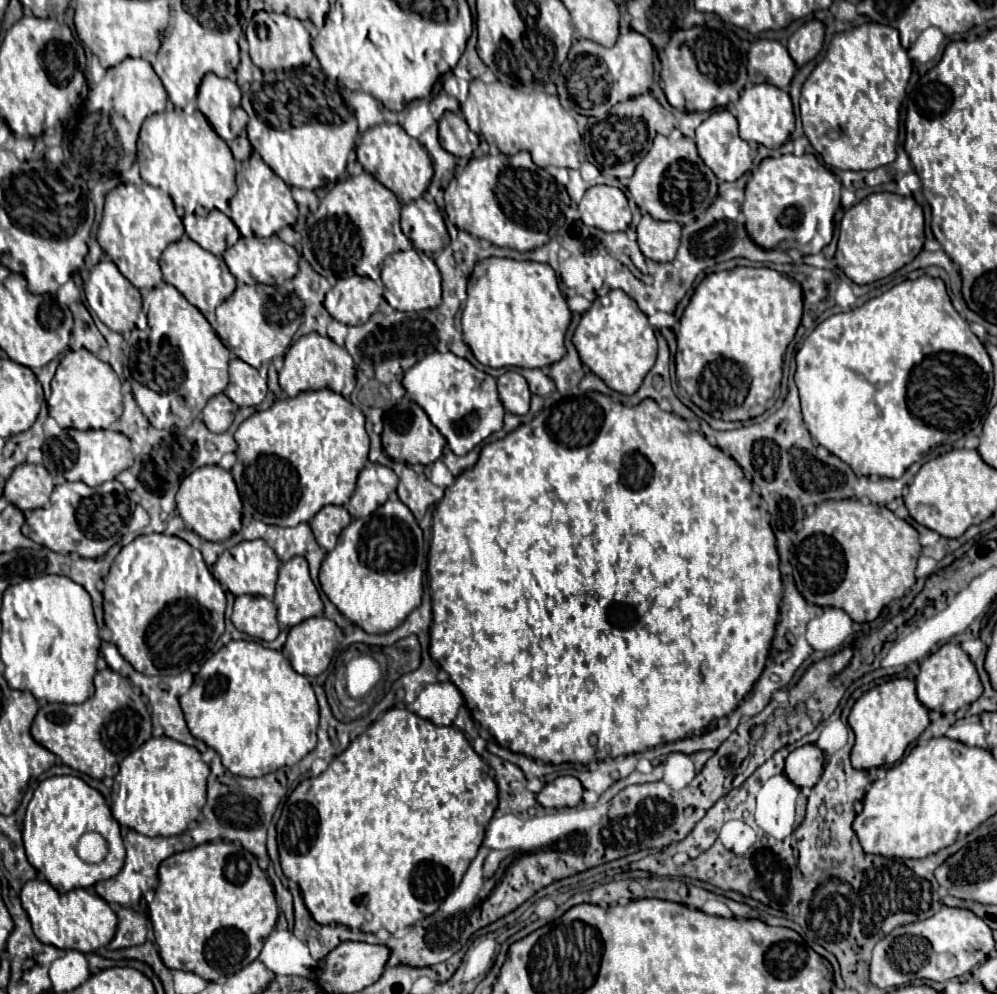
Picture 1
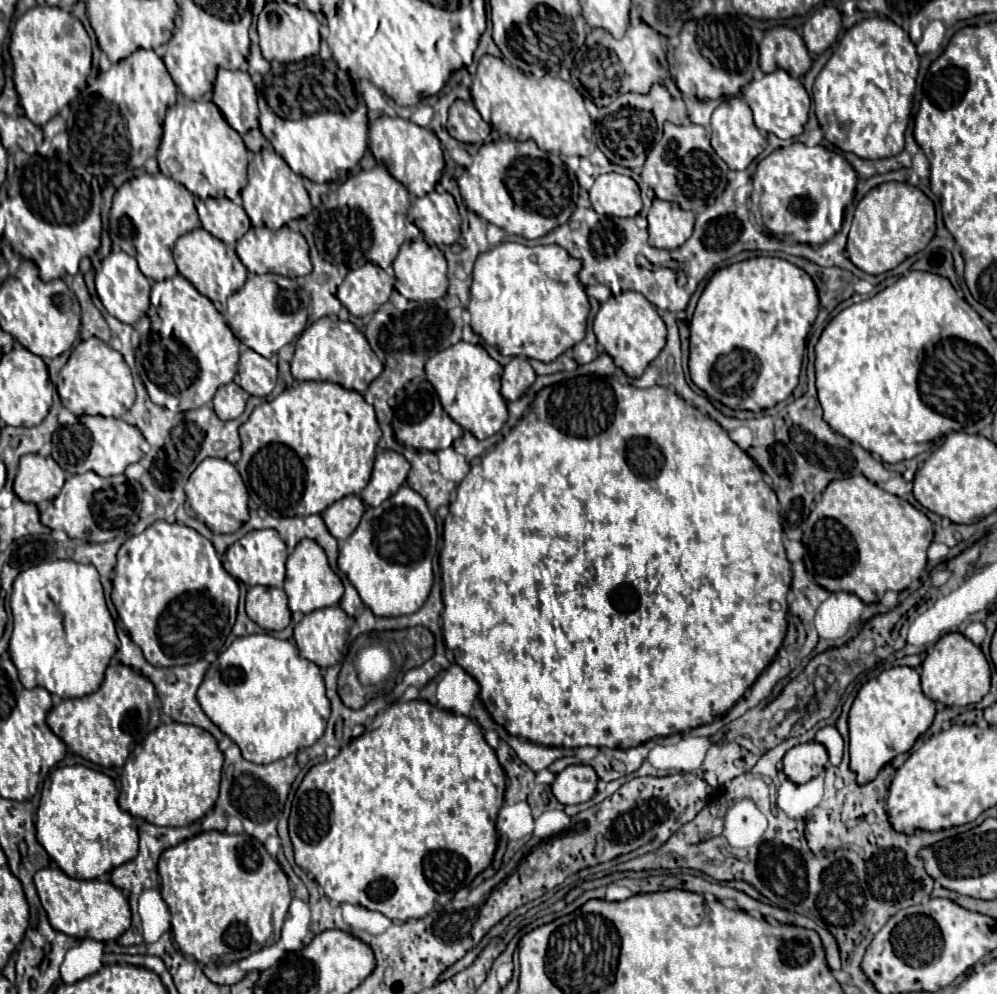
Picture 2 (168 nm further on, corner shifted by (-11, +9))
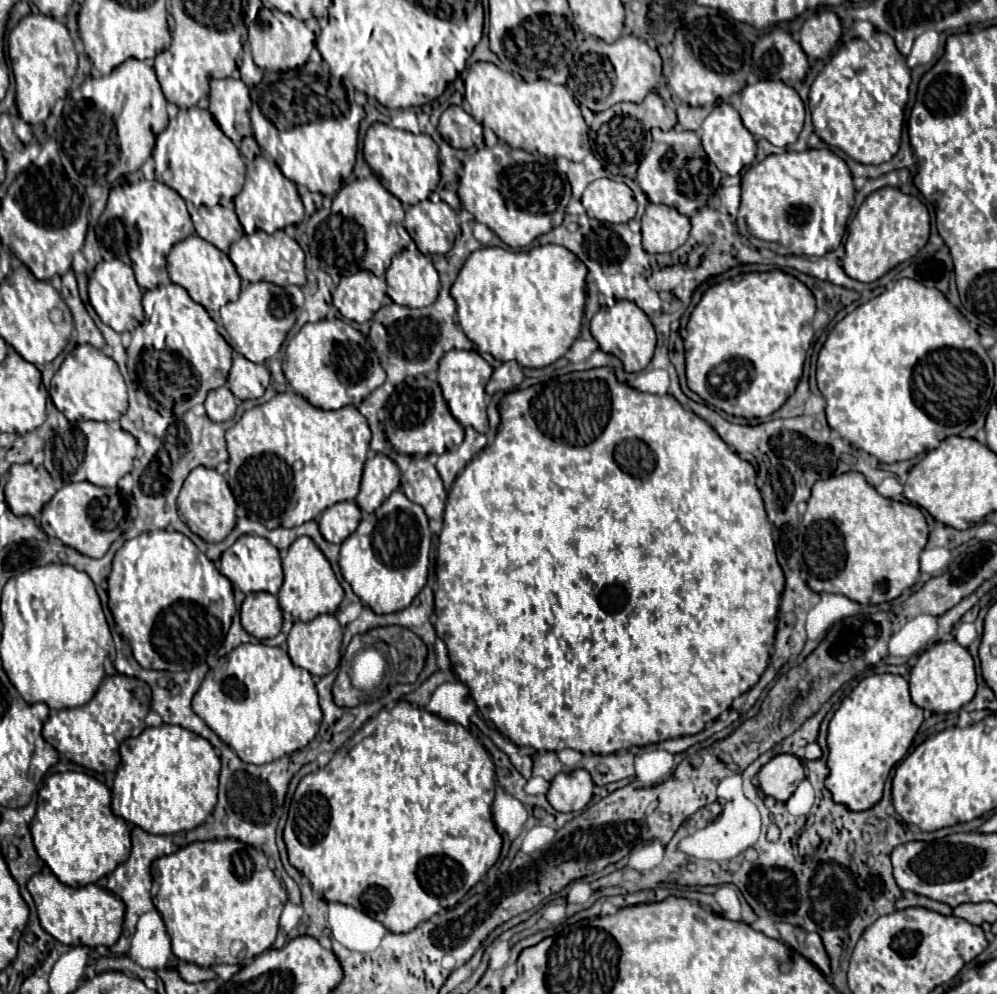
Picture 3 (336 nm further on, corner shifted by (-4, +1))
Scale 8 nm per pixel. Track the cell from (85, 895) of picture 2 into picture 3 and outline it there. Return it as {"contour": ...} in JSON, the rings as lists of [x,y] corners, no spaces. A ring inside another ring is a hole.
{"contour":[[[37,873],[29,879],[27,889],[37,905],[41,927],[51,933],[63,945],[87,945],[87,947],[111,947],[117,943],[123,925],[125,905],[119,897],[103,891],[97,885],[73,889],[63,885],[53,873]]]}

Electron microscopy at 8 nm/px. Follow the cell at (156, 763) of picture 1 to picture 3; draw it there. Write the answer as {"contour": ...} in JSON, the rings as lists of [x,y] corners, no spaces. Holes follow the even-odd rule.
{"contour":[[[179,725],[147,727],[139,737],[131,737],[121,743],[121,763],[111,789],[111,809],[115,815],[153,835],[171,835],[195,829],[207,819],[217,803],[219,769],[221,761],[215,755],[215,749],[201,735],[191,733]]]}

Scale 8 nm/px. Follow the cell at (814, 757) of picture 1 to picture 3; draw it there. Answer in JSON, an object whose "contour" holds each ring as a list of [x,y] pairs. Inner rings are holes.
{"contour":[[[783,753],[763,765],[757,777],[765,795],[785,803],[795,793],[797,785],[805,779],[805,765],[799,757]]]}

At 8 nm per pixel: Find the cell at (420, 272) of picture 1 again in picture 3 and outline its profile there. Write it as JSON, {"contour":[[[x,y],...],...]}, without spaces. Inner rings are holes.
{"contour":[[[409,247],[393,257],[387,269],[387,295],[394,303],[413,309],[427,307],[437,299],[439,289],[439,273],[429,255]]]}

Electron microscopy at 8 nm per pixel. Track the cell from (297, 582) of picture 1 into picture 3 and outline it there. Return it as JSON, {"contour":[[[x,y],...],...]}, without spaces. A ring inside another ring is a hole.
{"contour":[[[299,537],[287,551],[283,559],[283,573],[285,581],[279,591],[279,605],[285,613],[293,615],[299,621],[313,621],[317,615],[323,613],[335,613],[341,599],[343,599],[343,587],[335,579],[335,573],[325,559],[325,555],[317,549],[317,545],[309,537]]]}

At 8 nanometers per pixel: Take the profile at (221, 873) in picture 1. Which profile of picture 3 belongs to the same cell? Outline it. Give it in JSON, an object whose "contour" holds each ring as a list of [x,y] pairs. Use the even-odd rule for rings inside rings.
{"contour":[[[237,839],[195,841],[171,855],[159,857],[151,865],[153,881],[159,885],[155,895],[155,909],[161,913],[167,933],[171,937],[173,953],[177,959],[195,963],[199,967],[213,967],[221,963],[245,963],[271,949],[279,931],[279,915],[287,903],[287,891],[275,873],[269,869],[267,857],[251,845]],[[241,941],[245,947],[243,959],[231,953],[231,945]]]}

